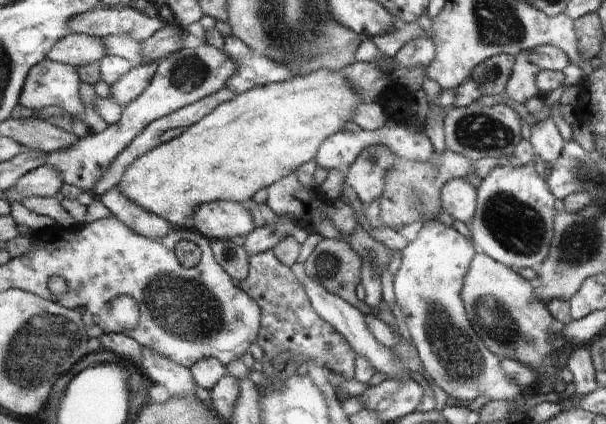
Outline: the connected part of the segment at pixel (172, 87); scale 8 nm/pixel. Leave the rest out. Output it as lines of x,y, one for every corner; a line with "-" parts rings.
208,43
200,48
182,47
157,63
157,73
152,84
137,100
126,105
117,123
108,126
101,133
78,138
73,145
44,155
44,164
59,172
63,184
69,183
71,187
91,193
92,185
103,175
109,164
151,122
218,92
225,87
227,80
237,69
231,57

